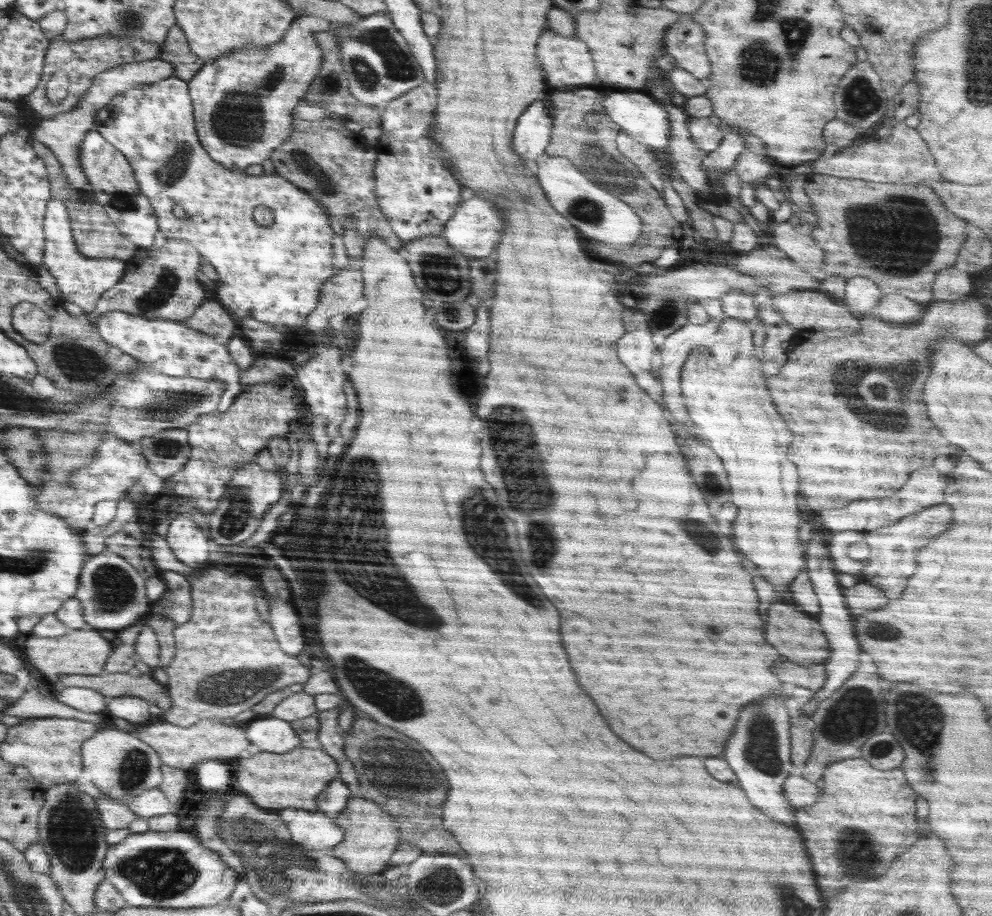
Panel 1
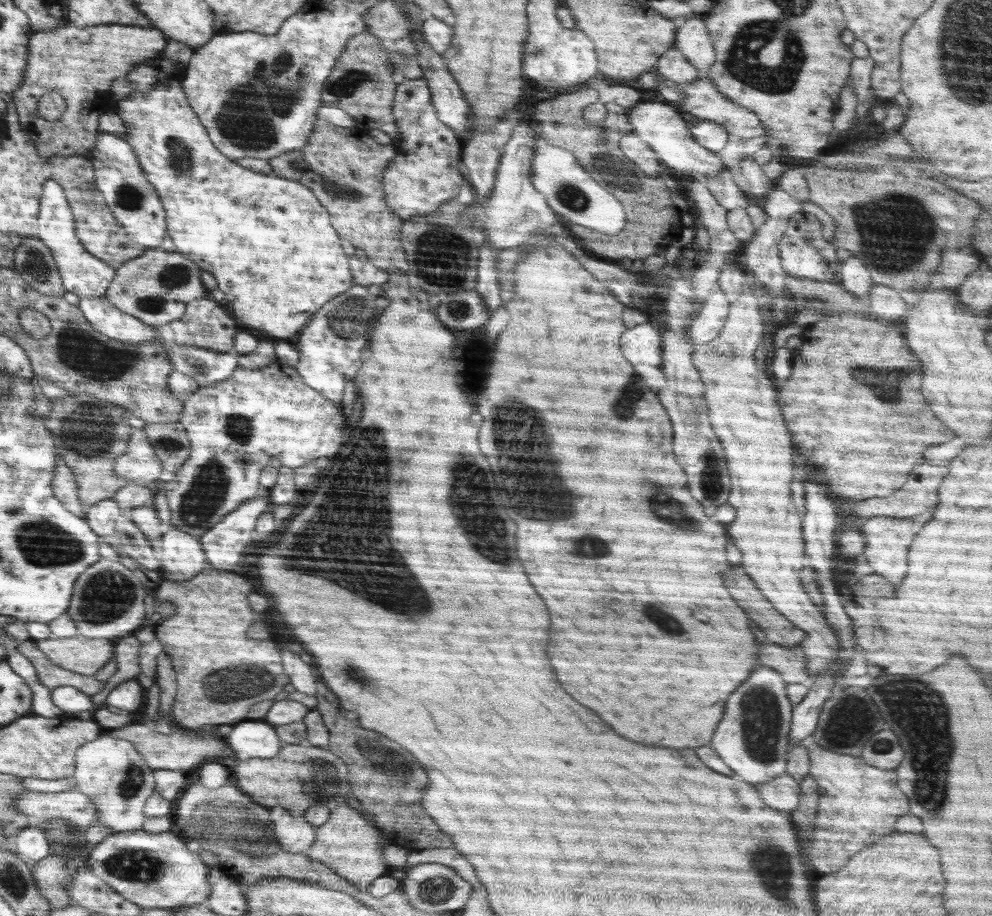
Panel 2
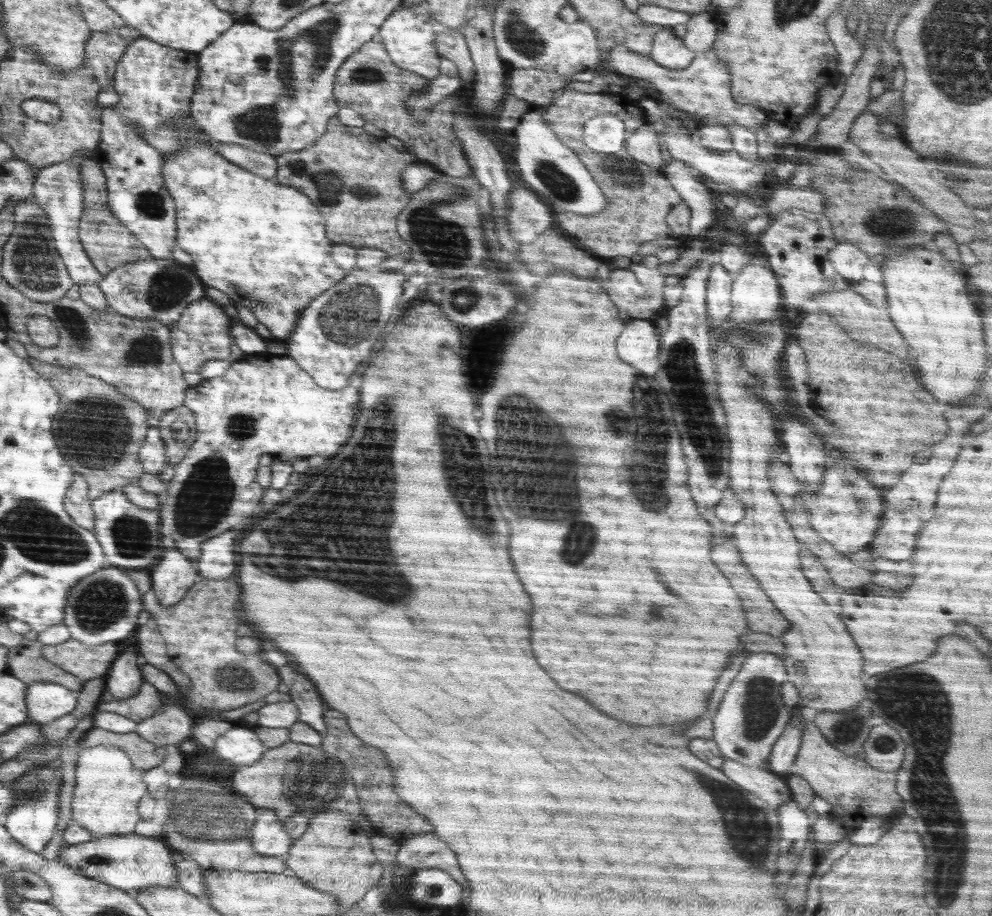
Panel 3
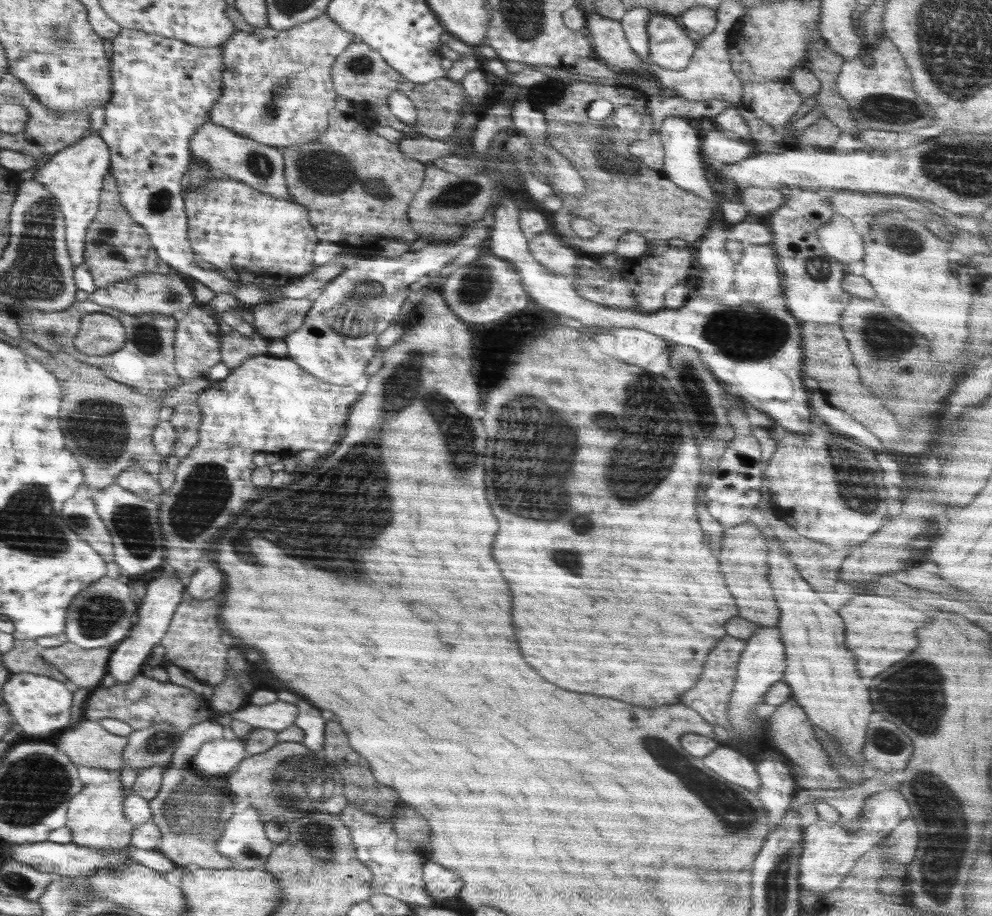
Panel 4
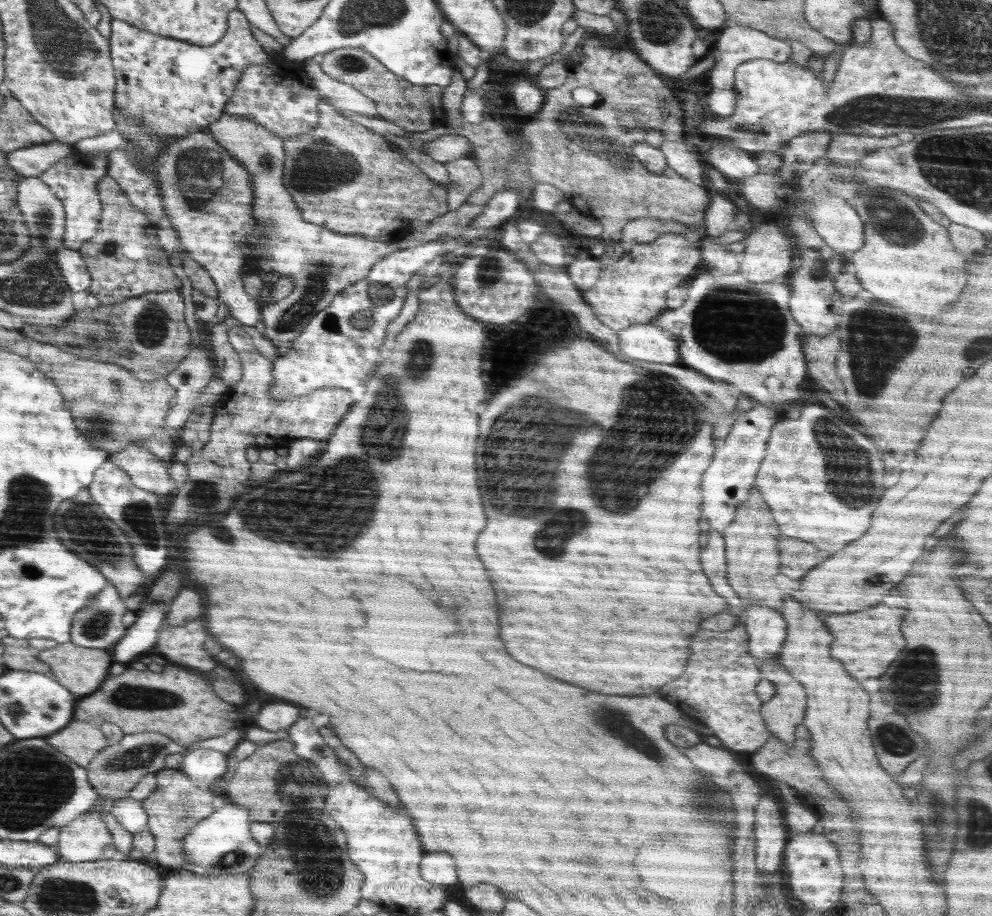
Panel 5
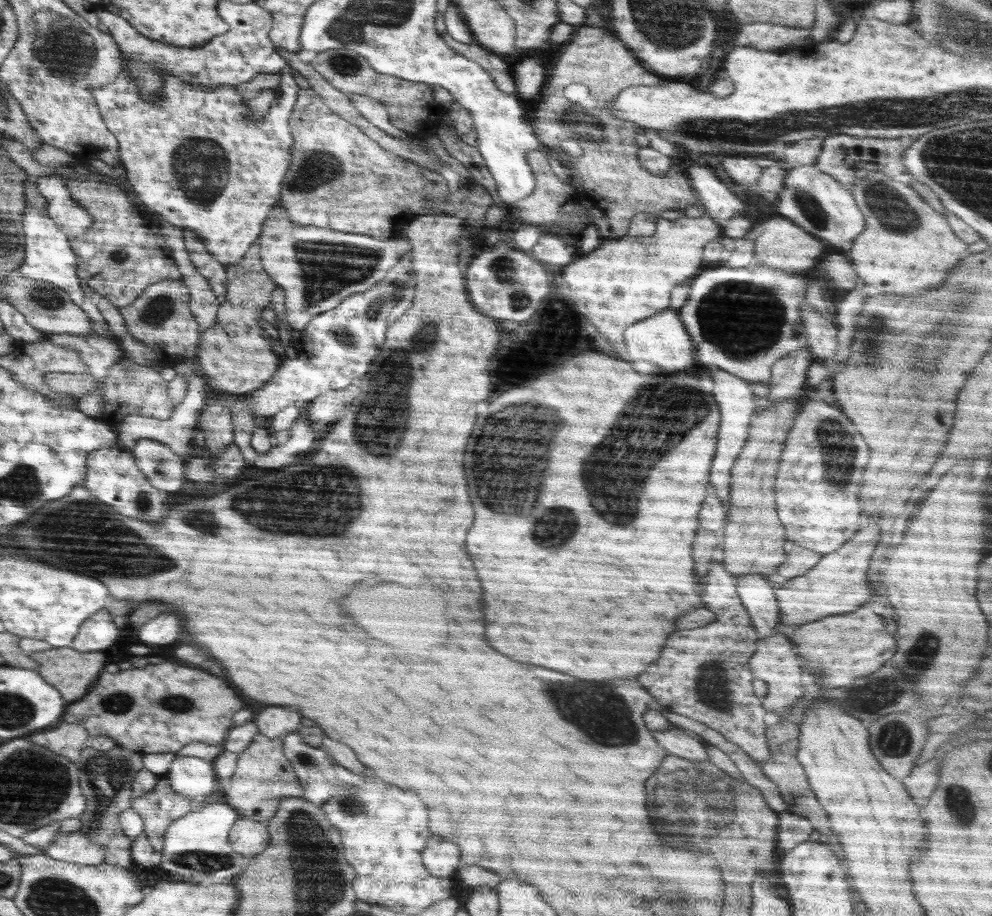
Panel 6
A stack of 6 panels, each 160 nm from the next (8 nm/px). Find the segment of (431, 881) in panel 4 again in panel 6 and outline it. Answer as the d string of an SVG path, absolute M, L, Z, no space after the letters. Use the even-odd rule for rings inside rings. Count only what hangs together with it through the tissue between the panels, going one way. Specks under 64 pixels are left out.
M430 836L422 850L422 862L434 876L452 876L460 866L460 848L440 836Z

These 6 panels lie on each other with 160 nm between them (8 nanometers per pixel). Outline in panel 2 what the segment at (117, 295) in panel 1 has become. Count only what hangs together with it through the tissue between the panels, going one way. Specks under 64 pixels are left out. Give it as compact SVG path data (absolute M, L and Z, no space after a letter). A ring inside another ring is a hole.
M147 248L142 256L116 268L116 278L108 288L105 298L126 314L139 318L150 326L162 326L178 320L188 303L210 296L201 282L199 266L191 256L163 248Z

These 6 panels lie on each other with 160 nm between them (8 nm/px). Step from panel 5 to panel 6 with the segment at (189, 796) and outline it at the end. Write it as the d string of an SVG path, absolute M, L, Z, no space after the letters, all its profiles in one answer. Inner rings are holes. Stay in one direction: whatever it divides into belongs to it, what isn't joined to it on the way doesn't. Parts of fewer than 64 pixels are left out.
M160 777L150 792L131 801L131 808L142 817L144 834L157 855L162 850L166 829L177 818L192 812L192 801L188 796L174 792L165 777Z

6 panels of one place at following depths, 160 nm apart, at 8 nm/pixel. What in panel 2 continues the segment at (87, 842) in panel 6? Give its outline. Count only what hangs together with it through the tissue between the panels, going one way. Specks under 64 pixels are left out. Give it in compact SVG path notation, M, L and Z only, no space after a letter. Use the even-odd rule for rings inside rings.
M101 734L92 742L81 746L75 754L75 774L71 779L74 789L85 794L97 808L99 823L116 833L137 831L143 828L147 815L144 806L155 792L153 770L135 749L132 742Z

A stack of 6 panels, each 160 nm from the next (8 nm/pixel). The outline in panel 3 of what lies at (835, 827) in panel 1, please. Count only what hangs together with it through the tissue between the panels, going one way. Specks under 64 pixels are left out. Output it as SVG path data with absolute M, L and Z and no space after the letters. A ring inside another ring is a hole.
M803 722L802 734L802 742L792 770L808 782L820 798L832 796L828 798L828 802L832 804L830 816L838 820L844 828L858 828L864 818L874 814L890 814L892 806L896 810L902 808L902 798L894 792L896 788L894 772L884 774L881 770L870 767L862 758L840 752L824 738L813 722Z

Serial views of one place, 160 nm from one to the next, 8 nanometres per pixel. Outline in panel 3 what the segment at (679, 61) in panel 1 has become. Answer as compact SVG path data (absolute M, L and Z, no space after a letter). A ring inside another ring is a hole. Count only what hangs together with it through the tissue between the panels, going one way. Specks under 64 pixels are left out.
M712 13L696 14L685 26L686 34L681 39L690 50L699 53L713 46L717 28Z

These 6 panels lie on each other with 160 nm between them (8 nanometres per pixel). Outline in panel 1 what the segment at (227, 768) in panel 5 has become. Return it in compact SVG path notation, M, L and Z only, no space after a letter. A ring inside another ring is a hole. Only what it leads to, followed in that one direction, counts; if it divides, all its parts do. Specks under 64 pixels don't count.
M261 716L251 720L245 733L252 749L240 752L240 758L249 758L252 750L282 754L300 746L300 739L292 725L272 716Z

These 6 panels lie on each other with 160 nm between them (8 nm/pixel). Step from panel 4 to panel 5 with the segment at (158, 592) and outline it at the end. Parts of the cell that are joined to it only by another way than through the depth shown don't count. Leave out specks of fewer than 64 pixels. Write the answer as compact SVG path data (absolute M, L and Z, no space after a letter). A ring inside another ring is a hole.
M152 604L152 606L150 606L150 608L146 608L146 610L142 608L136 614L136 622L134 622L133 626L130 626L126 630L125 636L114 645L116 648L112 648L116 662L129 668L132 660L138 660L138 656L140 656L142 652L146 652L148 648L152 648L154 644L157 644L156 632L158 632L160 626L164 627L162 622L164 622L166 612L168 612L168 606L166 606L166 604Z

